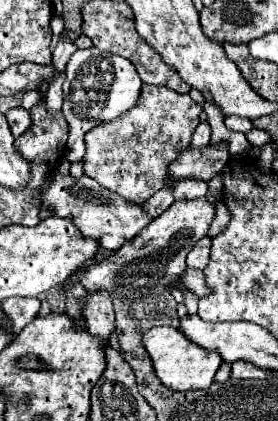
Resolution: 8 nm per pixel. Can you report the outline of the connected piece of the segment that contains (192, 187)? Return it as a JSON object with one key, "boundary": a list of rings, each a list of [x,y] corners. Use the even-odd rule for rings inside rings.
{"boundary":[[[183,179],[183,183],[179,183],[179,187],[175,187],[173,197],[175,197],[175,201],[185,201],[185,199],[205,197],[205,193],[207,193],[207,183],[199,183],[195,179]]]}

